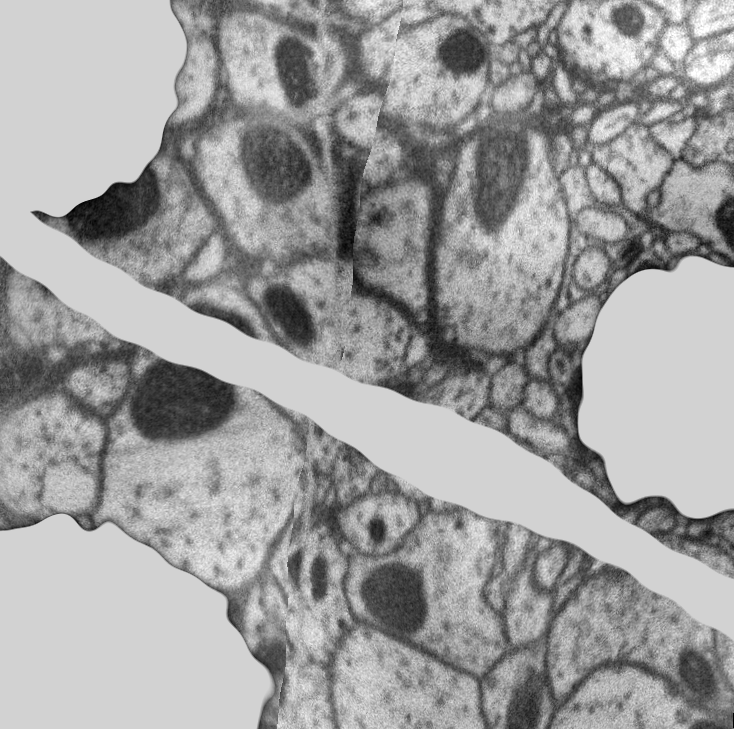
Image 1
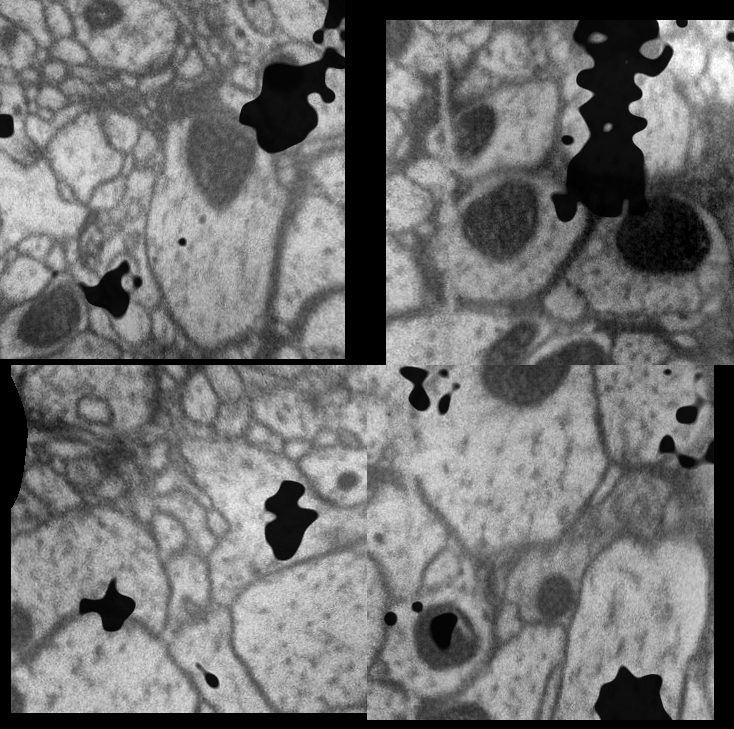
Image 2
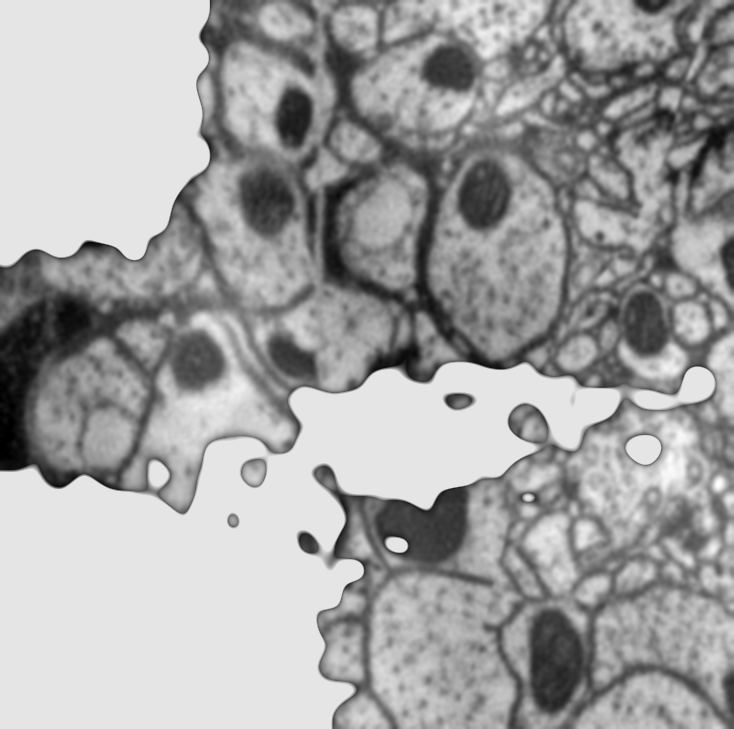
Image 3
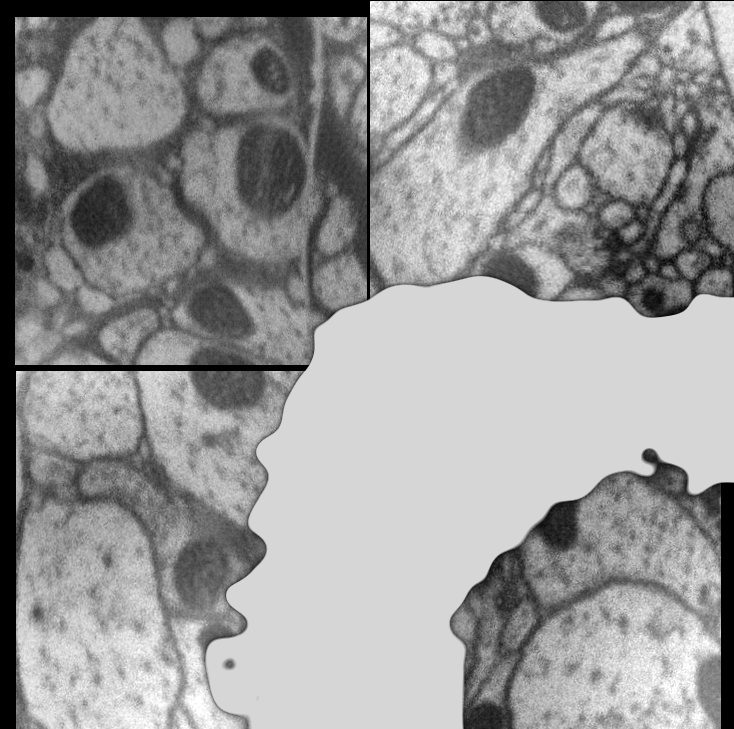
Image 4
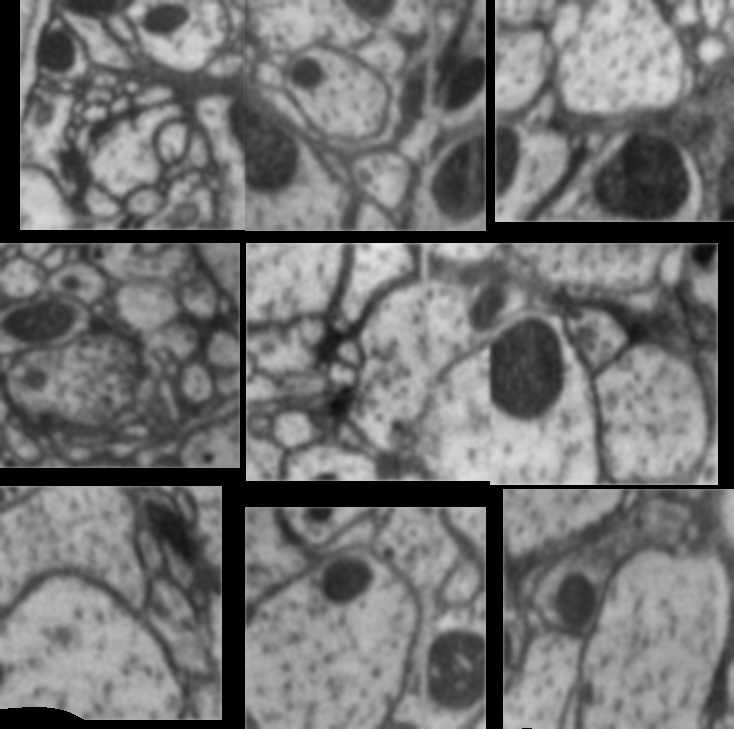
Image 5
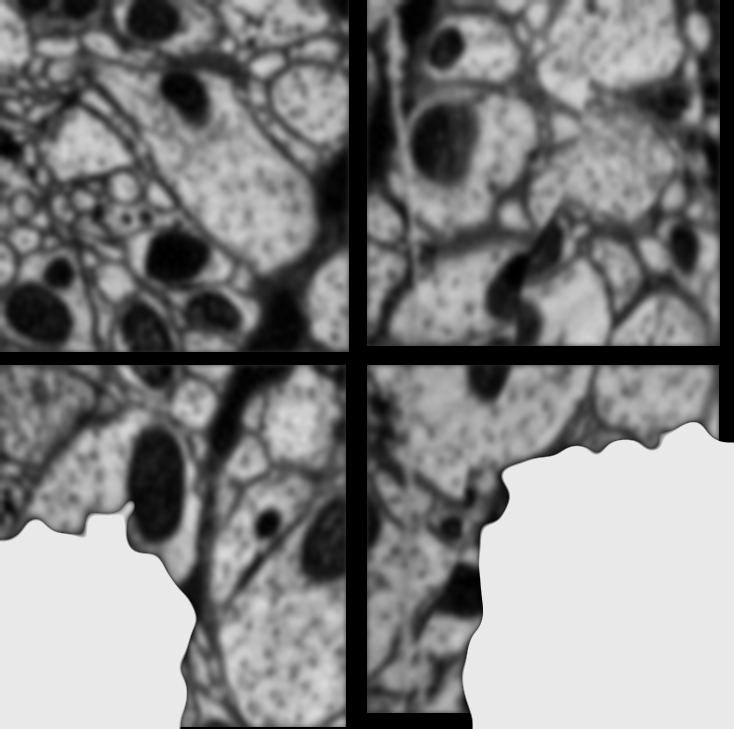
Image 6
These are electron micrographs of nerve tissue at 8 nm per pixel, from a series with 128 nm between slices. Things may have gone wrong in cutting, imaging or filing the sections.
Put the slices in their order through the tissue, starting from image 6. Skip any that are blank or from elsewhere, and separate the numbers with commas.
6, 4, 5, 2, 1, 3

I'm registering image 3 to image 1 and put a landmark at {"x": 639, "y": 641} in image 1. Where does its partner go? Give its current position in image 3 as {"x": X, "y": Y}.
{"x": 668, "y": 639}

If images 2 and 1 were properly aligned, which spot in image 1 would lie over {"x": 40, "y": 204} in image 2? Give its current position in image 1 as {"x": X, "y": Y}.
{"x": 673, "y": 200}

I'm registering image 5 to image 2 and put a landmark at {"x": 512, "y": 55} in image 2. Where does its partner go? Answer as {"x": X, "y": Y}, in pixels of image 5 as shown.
{"x": 506, "y": 6}

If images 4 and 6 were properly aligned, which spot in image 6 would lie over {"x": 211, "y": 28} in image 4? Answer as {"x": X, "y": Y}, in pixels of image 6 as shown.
{"x": 503, "y": 8}

